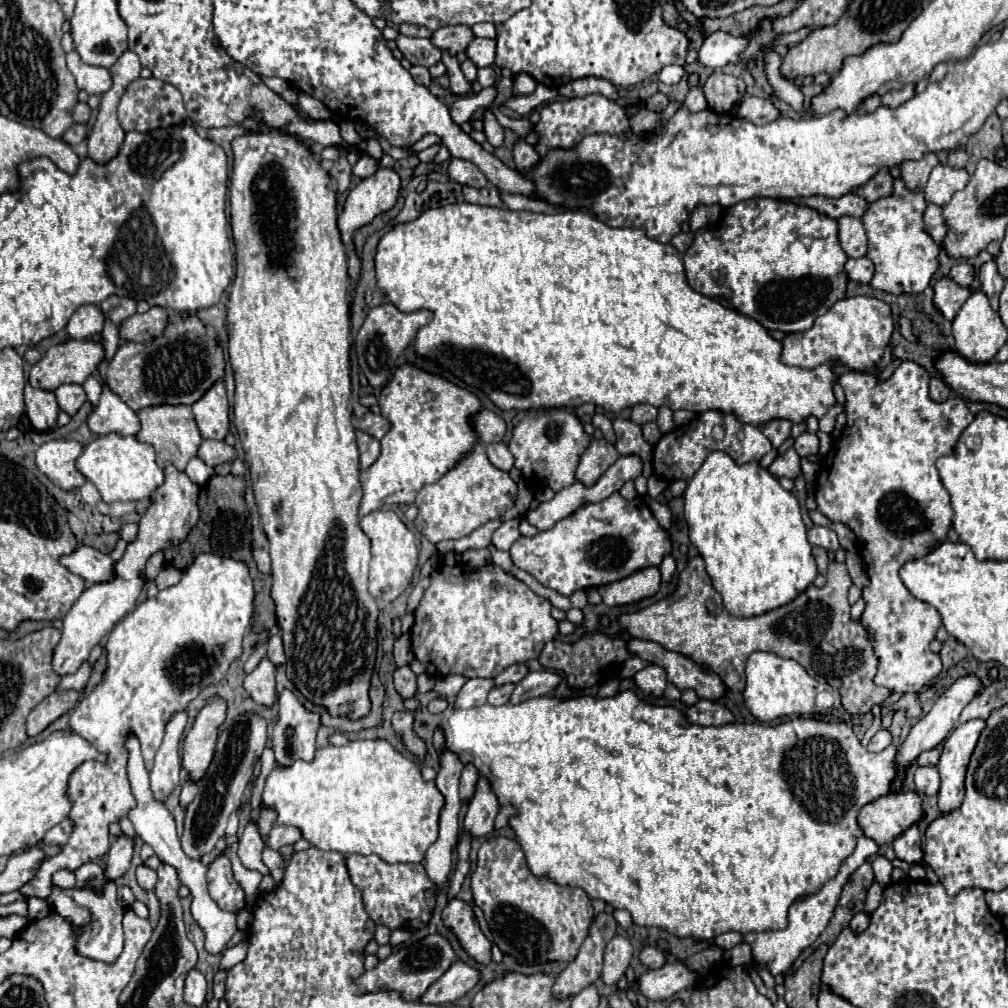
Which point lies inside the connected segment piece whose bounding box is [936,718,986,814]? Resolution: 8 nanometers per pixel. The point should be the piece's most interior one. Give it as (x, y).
(960, 743)

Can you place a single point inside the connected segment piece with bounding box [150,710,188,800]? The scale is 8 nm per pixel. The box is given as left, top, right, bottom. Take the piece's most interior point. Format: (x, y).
(164, 775)

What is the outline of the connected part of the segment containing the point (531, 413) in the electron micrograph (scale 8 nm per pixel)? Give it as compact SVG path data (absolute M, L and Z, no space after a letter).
M538 408L524 410L514 416L514 430L510 438L510 452L514 456L514 466L524 474L532 486L548 486L554 492L570 486L574 482L574 472L582 452L590 446L592 436L588 436L580 420L564 408Z

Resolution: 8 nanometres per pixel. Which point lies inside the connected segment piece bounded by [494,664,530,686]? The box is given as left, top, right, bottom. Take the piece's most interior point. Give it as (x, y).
(516, 672)

